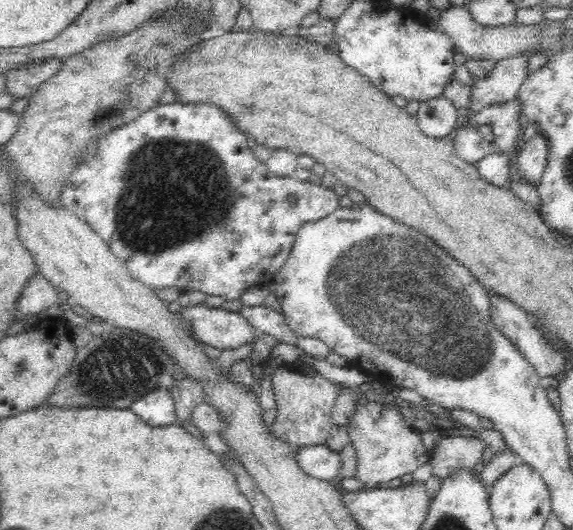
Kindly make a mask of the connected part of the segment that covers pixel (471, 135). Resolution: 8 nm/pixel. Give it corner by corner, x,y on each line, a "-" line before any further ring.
477,126
461,127
452,134
456,155
463,161
476,164
489,153
494,153
494,145
487,142
477,130

